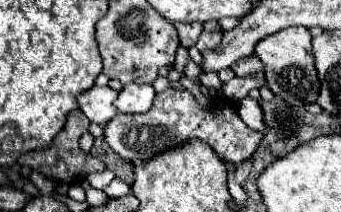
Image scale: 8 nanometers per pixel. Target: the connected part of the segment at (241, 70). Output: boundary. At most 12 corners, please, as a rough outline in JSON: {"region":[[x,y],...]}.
{"region":[[244,57],[232,65],[238,77],[264,71],[258,57]]}

